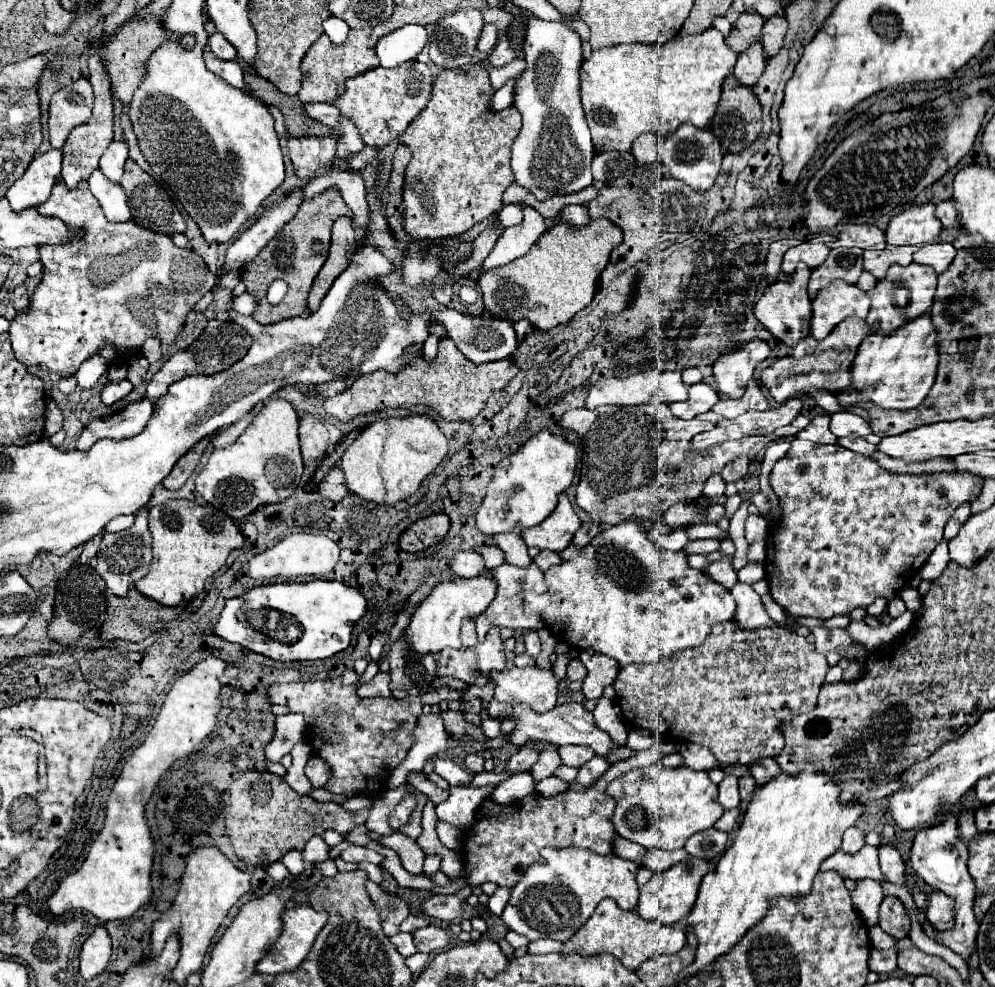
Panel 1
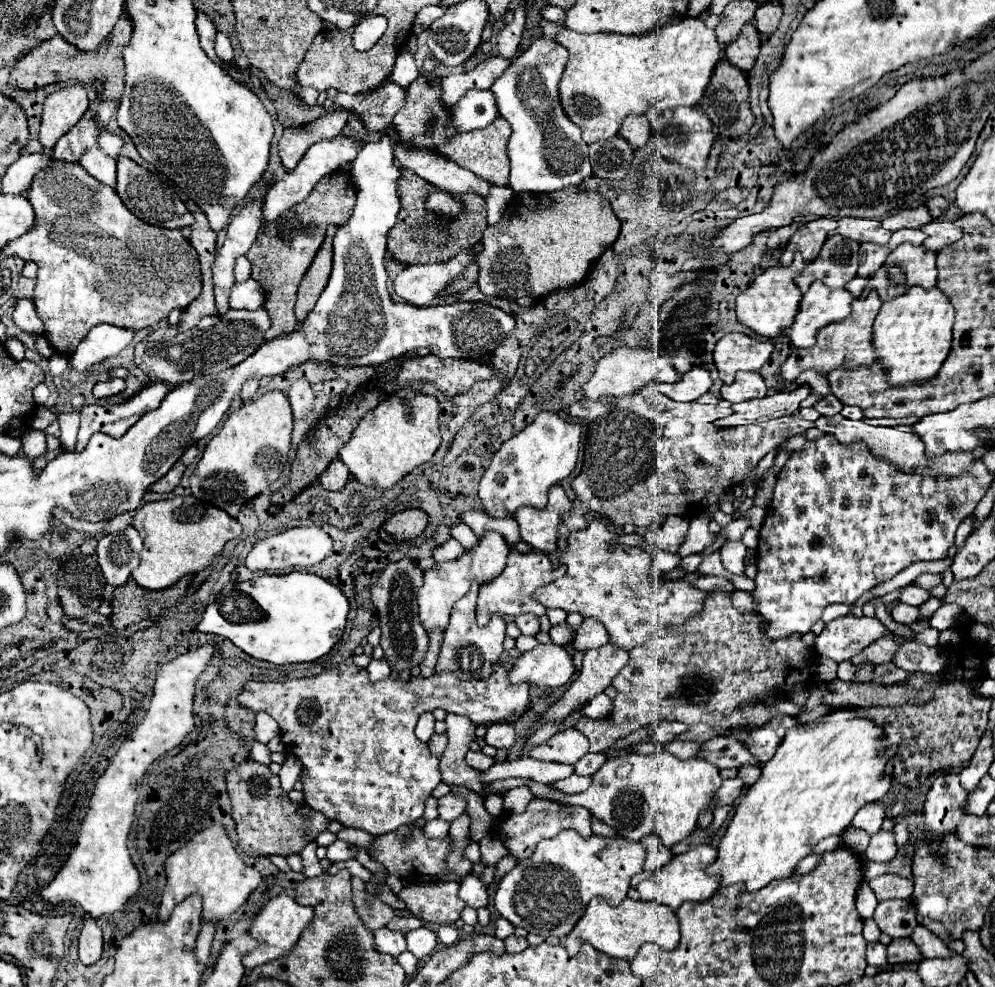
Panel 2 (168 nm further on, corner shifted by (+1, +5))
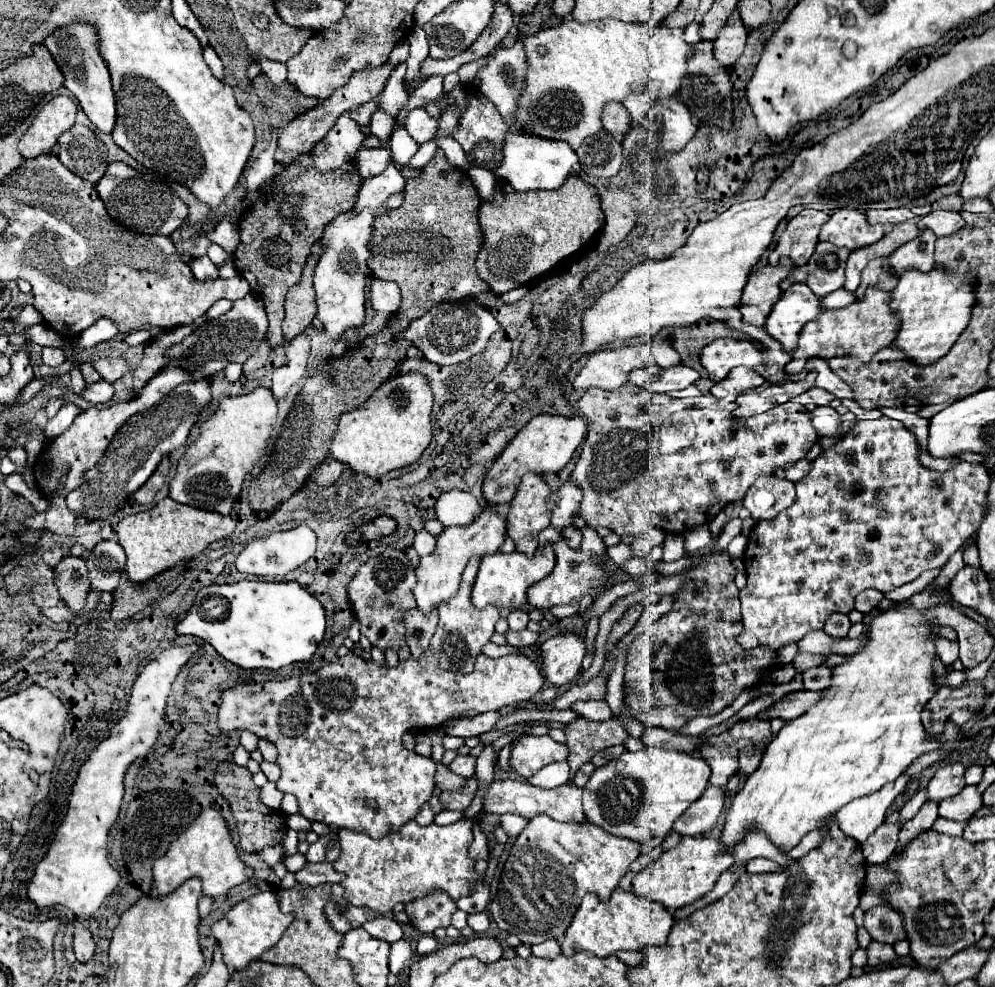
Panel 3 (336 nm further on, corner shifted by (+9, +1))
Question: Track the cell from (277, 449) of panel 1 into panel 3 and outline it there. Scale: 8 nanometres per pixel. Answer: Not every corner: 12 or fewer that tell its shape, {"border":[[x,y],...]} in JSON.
{"border":[[274,395],[220,397],[170,499],[230,515],[268,453]]}

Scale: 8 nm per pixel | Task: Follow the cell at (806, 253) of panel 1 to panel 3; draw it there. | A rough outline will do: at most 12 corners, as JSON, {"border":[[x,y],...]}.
{"border":[[802,209],[780,235],[770,265],[782,255],[806,265],[830,215]]}

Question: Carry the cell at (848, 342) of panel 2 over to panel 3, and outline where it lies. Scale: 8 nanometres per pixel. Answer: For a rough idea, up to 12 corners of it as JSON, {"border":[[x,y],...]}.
{"border":[[890,291],[818,313],[800,331],[785,367],[814,357],[868,361],[890,347],[900,317]]}

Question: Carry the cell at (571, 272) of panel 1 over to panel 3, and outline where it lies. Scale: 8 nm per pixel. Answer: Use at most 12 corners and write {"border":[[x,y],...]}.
{"border":[[594,185],[478,209],[478,275],[498,295],[534,281],[604,225]]}

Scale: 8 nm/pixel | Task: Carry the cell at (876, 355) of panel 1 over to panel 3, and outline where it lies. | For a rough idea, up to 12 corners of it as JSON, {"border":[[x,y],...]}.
{"border":[[908,269],[890,307],[918,365],[968,327],[976,275]]}

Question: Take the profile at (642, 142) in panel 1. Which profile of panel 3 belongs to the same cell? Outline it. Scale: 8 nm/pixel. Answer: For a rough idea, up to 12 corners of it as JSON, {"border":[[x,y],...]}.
{"border":[[606,103],[602,125],[616,139],[630,129],[626,107]]}

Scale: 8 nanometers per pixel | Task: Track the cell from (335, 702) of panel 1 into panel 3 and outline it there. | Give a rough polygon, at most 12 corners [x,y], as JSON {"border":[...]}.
{"border":[[350,651],[226,689],[306,819],[402,827],[436,763],[406,731],[528,701],[522,653],[442,669]]}

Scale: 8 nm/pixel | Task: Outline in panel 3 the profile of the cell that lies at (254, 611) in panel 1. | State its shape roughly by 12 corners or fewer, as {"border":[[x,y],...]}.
{"border":[[296,581],[210,585],[176,625],[242,669],[308,661],[324,607]]}

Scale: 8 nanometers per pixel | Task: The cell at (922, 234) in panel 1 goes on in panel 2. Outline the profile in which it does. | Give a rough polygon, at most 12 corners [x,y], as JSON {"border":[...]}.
{"border":[[926,205],[904,209],[882,221],[890,233],[922,229],[932,221]]}

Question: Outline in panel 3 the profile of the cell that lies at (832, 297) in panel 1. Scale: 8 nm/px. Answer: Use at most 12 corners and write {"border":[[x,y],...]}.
{"border":[[792,283],[772,307],[764,329],[784,351],[820,313],[820,299]]}

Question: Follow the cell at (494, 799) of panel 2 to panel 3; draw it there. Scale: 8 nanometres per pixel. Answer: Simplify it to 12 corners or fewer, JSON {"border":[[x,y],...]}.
{"border":[[472,821],[338,829],[344,899],[380,915],[470,895]]}

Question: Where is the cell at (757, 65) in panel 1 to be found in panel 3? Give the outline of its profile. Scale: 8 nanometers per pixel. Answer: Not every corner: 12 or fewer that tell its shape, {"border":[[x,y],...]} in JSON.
{"border":[[734,11],[714,39],[714,57],[732,67],[748,29]]}

